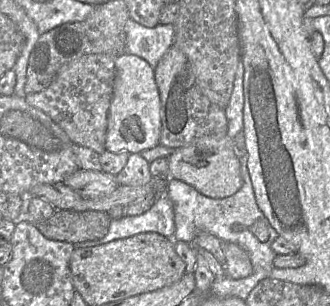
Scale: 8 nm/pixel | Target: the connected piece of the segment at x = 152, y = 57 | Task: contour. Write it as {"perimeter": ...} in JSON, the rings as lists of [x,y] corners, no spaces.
{"perimeter":[[[129,18],[125,24],[125,54],[144,59],[155,69],[165,52],[174,44],[174,25],[158,24],[148,28]]]}

